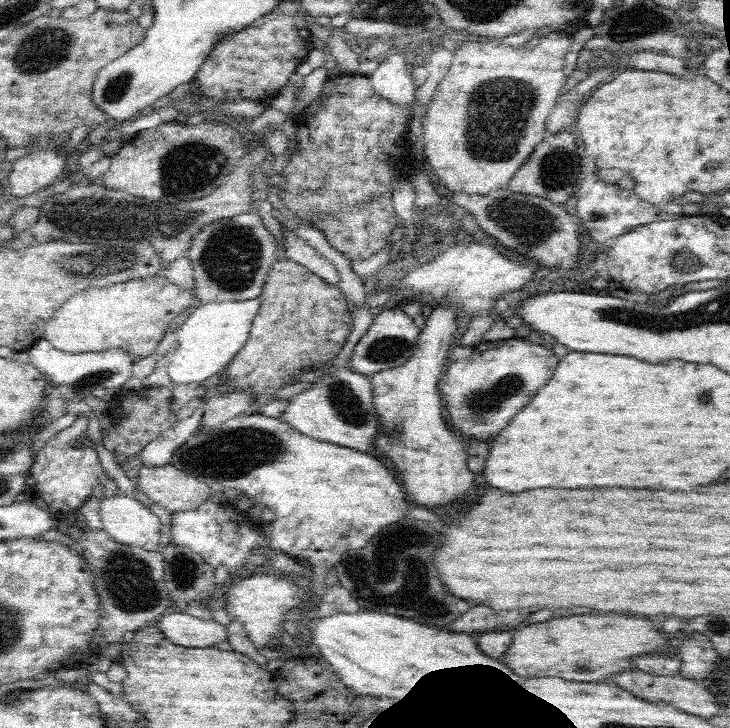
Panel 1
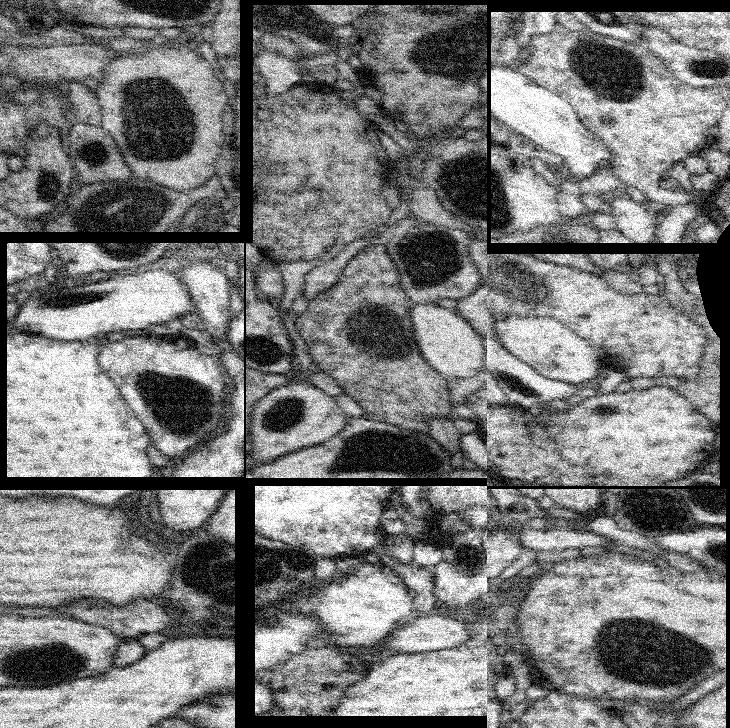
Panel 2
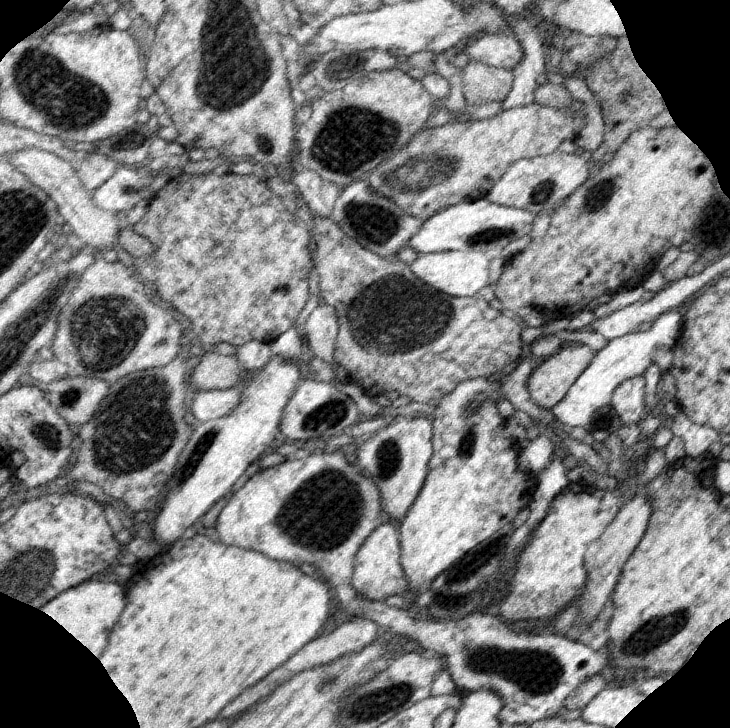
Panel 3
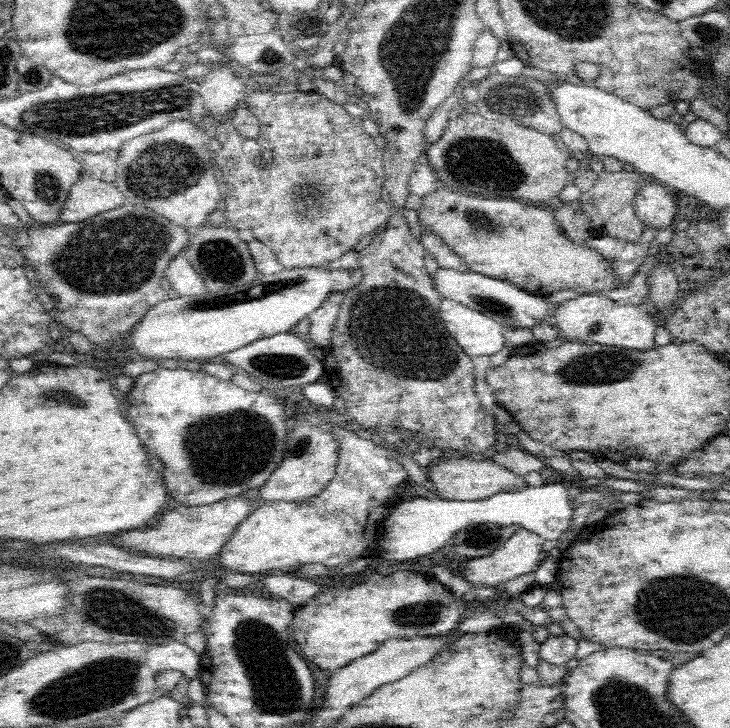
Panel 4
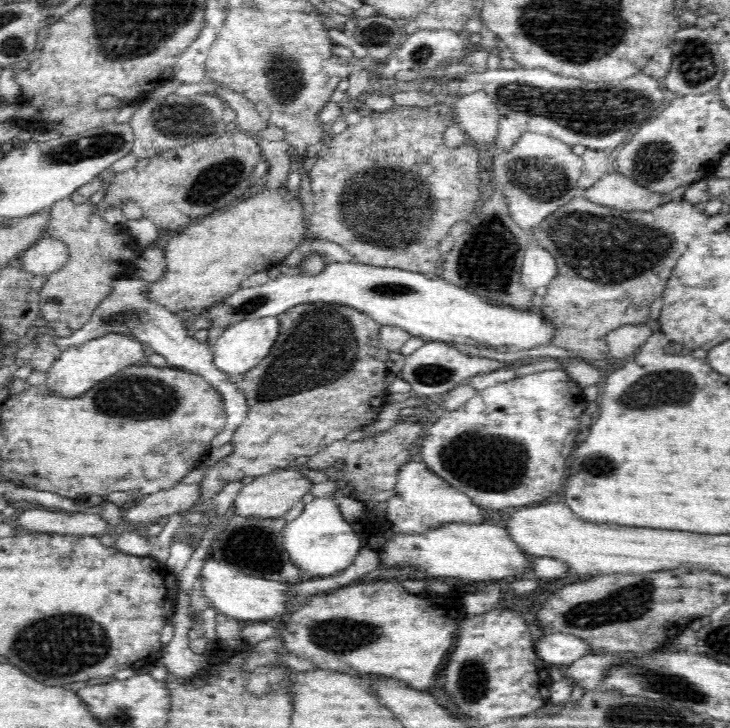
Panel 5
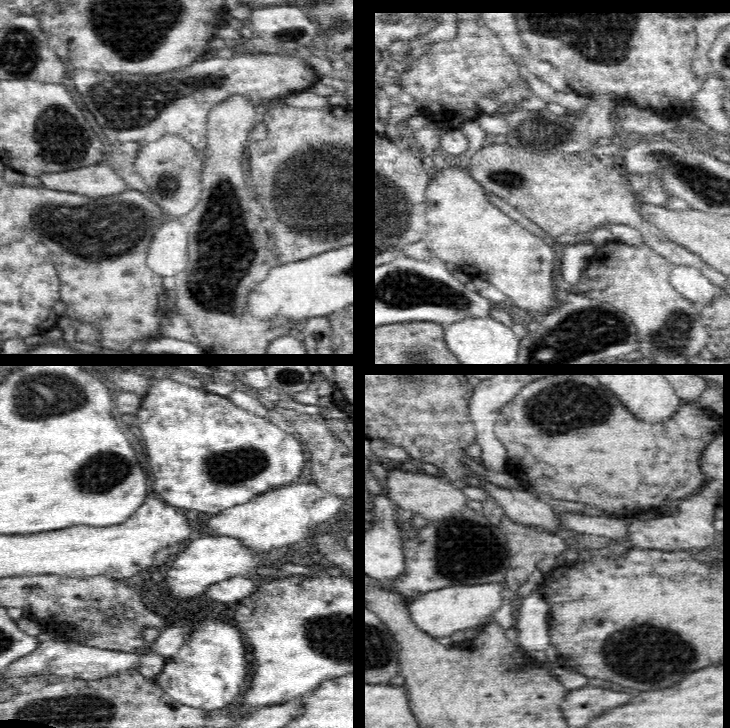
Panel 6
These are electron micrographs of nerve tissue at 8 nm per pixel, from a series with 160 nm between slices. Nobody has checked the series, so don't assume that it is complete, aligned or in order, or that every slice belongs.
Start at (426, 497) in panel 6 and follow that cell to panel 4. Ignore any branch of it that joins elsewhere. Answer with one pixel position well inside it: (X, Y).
(460, 478)

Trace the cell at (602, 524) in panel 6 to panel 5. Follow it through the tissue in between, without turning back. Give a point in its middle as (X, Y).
(181, 497)

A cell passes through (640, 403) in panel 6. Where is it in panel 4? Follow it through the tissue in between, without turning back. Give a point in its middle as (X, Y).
(592, 320)

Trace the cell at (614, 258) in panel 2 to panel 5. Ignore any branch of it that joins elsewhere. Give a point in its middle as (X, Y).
(98, 253)

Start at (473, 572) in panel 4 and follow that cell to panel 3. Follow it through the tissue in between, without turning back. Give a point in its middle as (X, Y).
(629, 399)

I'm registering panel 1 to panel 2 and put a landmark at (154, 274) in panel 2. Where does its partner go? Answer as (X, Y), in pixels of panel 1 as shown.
(506, 279)

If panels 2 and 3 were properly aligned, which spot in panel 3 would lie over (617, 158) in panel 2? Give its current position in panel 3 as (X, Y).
(428, 11)

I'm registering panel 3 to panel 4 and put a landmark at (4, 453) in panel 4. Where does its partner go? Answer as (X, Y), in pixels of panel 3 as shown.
(160, 658)

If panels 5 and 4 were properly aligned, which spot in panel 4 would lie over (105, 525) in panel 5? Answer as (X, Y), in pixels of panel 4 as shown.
(617, 492)

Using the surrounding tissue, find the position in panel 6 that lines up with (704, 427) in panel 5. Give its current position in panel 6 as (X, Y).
(13, 428)

